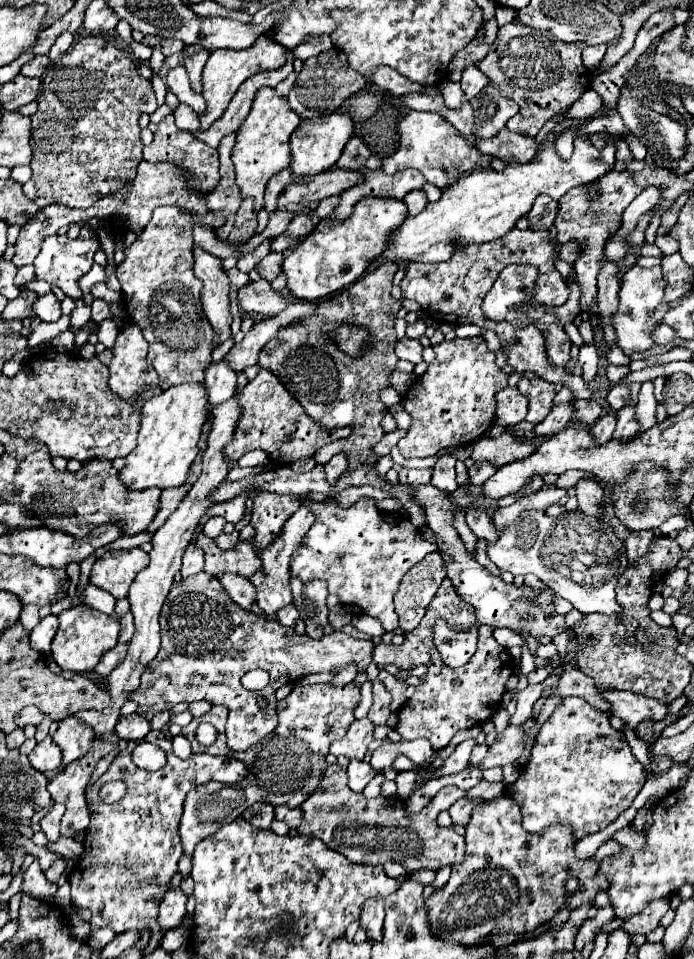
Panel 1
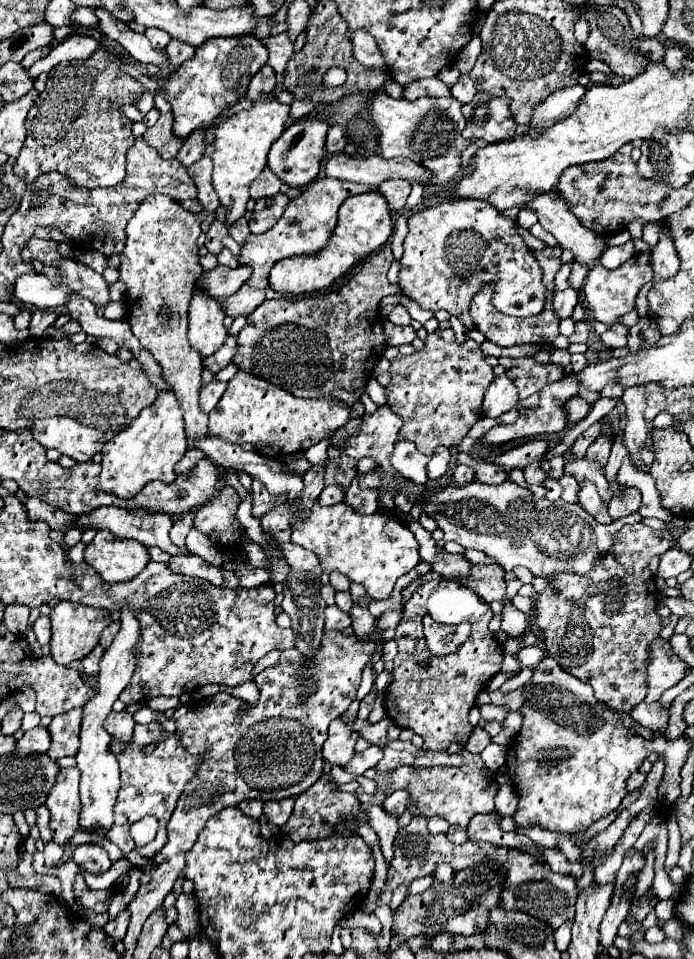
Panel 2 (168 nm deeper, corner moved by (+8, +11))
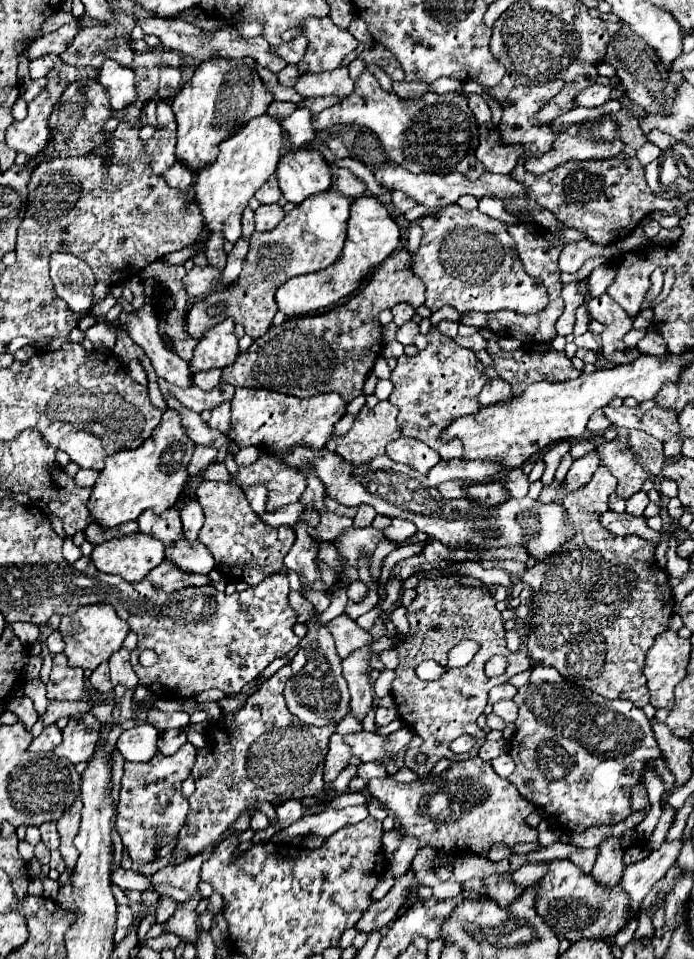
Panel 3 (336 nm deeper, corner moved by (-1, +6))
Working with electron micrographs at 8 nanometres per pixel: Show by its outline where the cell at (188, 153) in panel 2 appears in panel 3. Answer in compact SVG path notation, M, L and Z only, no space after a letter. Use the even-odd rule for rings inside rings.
M175 162L175 166L171 166L163 176L167 178L167 184L169 184L169 186L187 190L187 188L193 184L193 176L195 176L195 172L193 172L191 168L187 168L185 164Z

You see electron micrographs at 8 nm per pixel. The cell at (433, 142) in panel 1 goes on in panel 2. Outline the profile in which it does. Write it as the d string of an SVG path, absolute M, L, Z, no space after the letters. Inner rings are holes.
M378 93L368 101L368 113L380 133L380 155L386 159L410 157L412 161L426 165L426 169L436 175L434 179L438 185L446 185L460 175L460 157L462 151L470 145L470 141L462 137L466 119L460 109L462 103L454 97L422 97L416 101L406 101Z

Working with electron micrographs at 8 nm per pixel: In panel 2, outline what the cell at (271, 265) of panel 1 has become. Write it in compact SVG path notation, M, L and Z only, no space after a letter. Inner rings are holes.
M332 177L316 179L298 197L290 199L284 215L278 219L278 225L274 225L272 229L268 229L262 235L250 233L246 237L246 243L240 249L238 263L240 265L250 265L252 275L238 289L238 293L234 293L234 295L230 295L222 301L226 315L230 315L230 317L240 317L240 315L248 317L266 299L264 287L268 287L268 273L274 267L274 263L278 263L286 257L320 253L328 245L328 239L332 237L332 231L336 227L338 207L342 205L342 201L348 199L350 195L358 195L358 193L366 193L366 191L376 191L376 187L358 185L358 183L350 183L350 181L338 181L338 179L332 179Z

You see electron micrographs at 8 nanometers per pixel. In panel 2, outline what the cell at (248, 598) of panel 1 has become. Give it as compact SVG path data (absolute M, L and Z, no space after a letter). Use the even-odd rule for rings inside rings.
M172 555L170 561L166 561L166 565L174 571L174 573L182 573L182 575L190 575L190 577L200 577L210 581L212 585L220 585L222 583L222 569L208 565L206 561L202 561L198 555Z

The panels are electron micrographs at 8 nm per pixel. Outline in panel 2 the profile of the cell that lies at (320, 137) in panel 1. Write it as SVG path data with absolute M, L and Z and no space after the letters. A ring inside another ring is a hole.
M300 119L298 123L290 125L282 137L272 145L268 153L268 167L274 171L274 175L286 183L288 187L306 187L312 183L320 171L320 161L324 155L324 143L326 143L326 129L328 125L318 119Z

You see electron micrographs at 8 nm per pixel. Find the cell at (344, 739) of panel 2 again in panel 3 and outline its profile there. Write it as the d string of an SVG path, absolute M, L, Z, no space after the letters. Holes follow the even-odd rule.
M333 734L329 738L329 752L325 758L325 782L333 782L339 776L339 772L349 764L351 756L351 748L343 742L343 736Z

